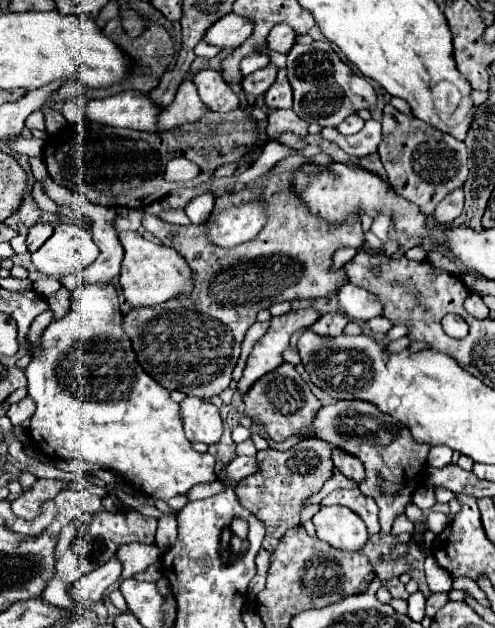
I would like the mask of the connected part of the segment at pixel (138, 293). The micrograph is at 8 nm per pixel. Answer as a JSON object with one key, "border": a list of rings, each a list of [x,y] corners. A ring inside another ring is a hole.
{"border":[[[135,231],[119,233],[121,245],[125,249],[123,269],[121,269],[121,289],[131,307],[155,307],[167,303],[169,299],[189,295],[193,291],[193,273],[185,259],[161,243],[151,243]]]}

